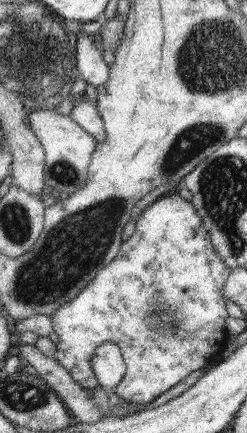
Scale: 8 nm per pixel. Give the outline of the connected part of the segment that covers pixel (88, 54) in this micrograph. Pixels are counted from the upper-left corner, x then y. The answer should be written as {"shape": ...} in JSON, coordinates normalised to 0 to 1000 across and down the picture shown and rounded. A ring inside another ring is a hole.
{"shape":[[[324,74],[312,79],[312,143],[328,164],[328,180],[377,199],[409,199],[441,185],[445,155],[425,145],[413,115],[385,106],[368,79]]]}

